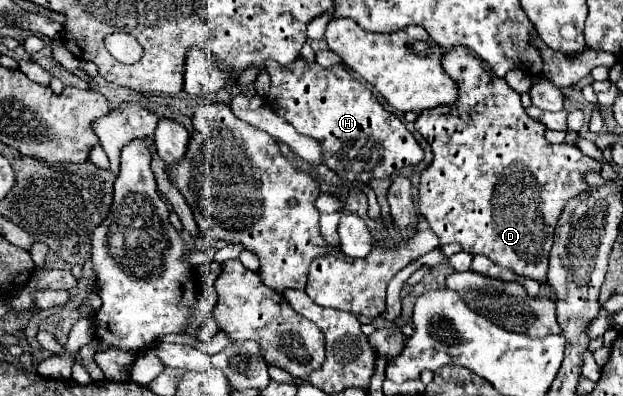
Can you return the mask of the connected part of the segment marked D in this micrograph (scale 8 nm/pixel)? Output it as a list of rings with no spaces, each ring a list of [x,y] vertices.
[[[469,48],[443,52],[441,66],[457,82],[459,98],[449,106],[425,110],[415,120],[417,132],[425,136],[435,154],[433,164],[421,172],[417,186],[419,212],[441,238],[441,244],[457,242],[473,256],[485,254],[495,264],[511,268],[519,276],[545,282],[555,222],[567,200],[589,188],[581,176],[589,170],[597,170],[597,160],[581,154],[573,144],[549,144],[545,140],[547,128],[525,114],[519,94],[503,78],[493,76],[489,66],[473,56]]]

